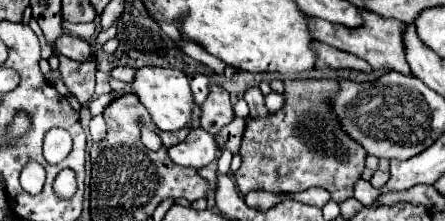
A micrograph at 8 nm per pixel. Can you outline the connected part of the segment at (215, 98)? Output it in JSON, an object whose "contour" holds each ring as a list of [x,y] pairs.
{"contour":[[[209,86],[209,98],[201,106],[203,110],[203,120],[211,120],[211,124],[201,124],[207,132],[217,134],[225,124],[229,124],[235,114],[229,104],[229,94],[221,86]]]}

